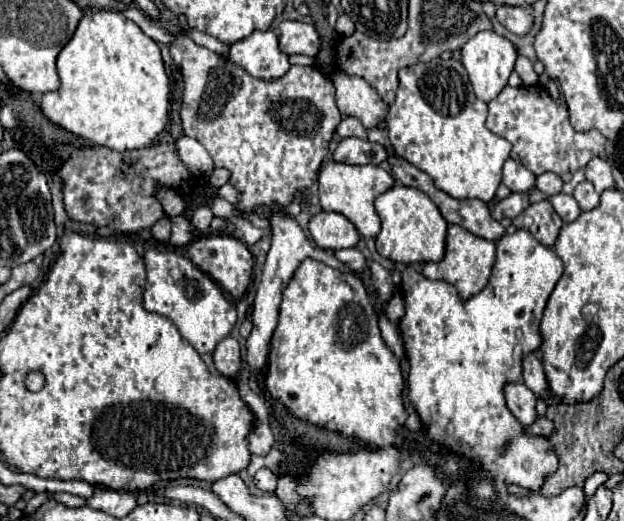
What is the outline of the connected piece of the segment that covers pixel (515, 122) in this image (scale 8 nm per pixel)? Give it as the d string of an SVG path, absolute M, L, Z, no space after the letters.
M506 86L492 102L488 102L486 128L506 138L512 144L510 158L530 168L536 176L544 172L554 172L558 176L564 172L576 172L594 156L604 154L606 148L604 136L596 130L586 134L576 132L568 120L568 110L558 106L542 86Z

